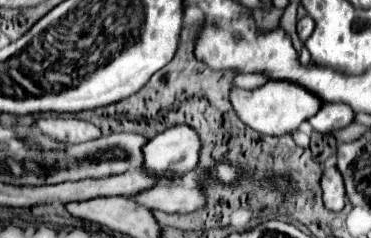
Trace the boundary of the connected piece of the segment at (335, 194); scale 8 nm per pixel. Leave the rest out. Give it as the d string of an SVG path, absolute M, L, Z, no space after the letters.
M327 169L323 175L323 203L329 211L341 211L345 207L345 189L343 189L343 177L337 173L337 169Z

